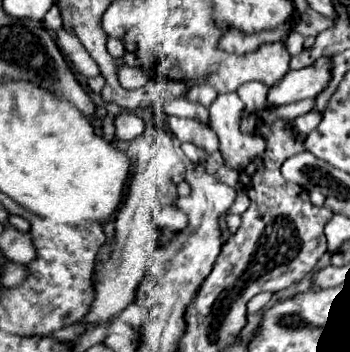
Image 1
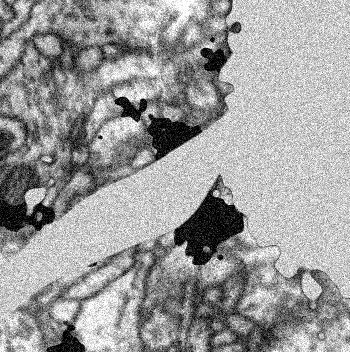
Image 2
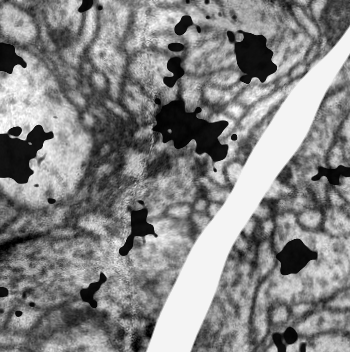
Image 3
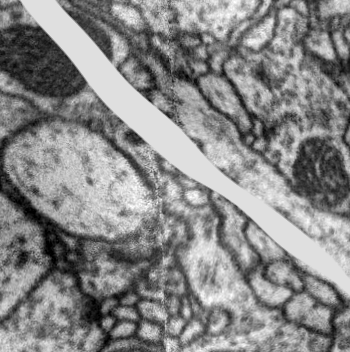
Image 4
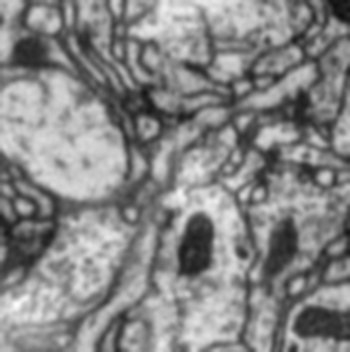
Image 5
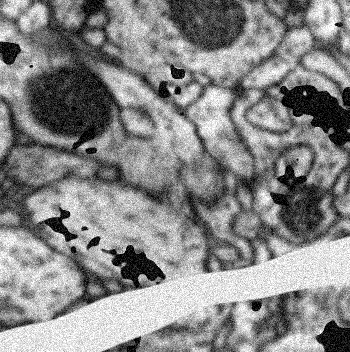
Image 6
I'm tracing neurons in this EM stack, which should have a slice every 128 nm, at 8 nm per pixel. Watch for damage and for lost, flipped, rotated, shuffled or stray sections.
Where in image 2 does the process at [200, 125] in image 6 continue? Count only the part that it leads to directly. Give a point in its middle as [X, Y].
[103, 147]

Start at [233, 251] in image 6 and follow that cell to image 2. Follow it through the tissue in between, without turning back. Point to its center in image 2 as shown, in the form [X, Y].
[167, 240]

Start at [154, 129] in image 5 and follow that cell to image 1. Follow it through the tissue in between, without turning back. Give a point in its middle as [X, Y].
[128, 127]

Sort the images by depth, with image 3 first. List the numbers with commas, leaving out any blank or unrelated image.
3, 5, 1, 2, 4, 6

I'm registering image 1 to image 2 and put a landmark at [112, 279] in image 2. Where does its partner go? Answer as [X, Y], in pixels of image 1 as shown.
[227, 269]

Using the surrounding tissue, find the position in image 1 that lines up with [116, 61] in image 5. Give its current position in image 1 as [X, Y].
[107, 69]

